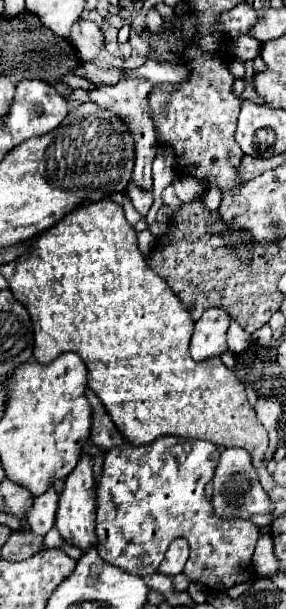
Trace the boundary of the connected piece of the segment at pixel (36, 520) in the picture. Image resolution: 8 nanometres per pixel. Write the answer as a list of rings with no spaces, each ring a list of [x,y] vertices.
[[[49,486],[49,490],[41,496],[33,498],[33,506],[27,510],[27,524],[35,534],[45,536],[53,522],[55,522],[55,510],[57,510],[57,492],[53,490],[53,486]]]

